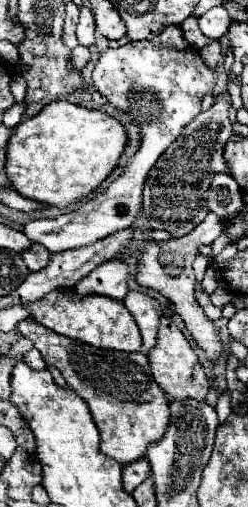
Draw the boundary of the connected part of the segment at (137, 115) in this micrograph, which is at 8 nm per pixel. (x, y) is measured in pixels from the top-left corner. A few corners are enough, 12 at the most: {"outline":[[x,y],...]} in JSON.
{"outline":[[178,25],[100,55],[140,147],[104,193],[24,235],[56,253],[134,223],[150,169],[212,95]]}

